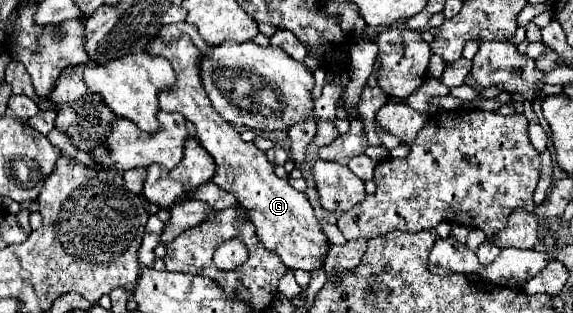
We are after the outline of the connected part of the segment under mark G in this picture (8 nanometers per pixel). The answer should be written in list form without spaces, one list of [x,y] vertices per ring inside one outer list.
[[[156,35],[148,43],[150,55],[162,55],[172,63],[172,69],[176,73],[176,85],[168,91],[160,91],[158,103],[162,111],[176,111],[182,113],[188,121],[196,125],[198,141],[202,147],[212,155],[216,163],[216,173],[212,177],[212,183],[222,187],[224,191],[236,195],[236,201],[246,209],[260,243],[276,253],[280,261],[296,271],[314,271],[322,267],[322,261],[328,255],[330,243],[326,233],[322,231],[318,219],[314,217],[312,205],[306,199],[304,193],[290,187],[288,179],[280,179],[274,175],[274,165],[266,159],[264,151],[260,151],[254,143],[244,143],[240,139],[240,133],[228,125],[210,105],[198,71],[198,49],[192,45],[190,37],[178,37],[176,41],[164,43],[160,35]]]

